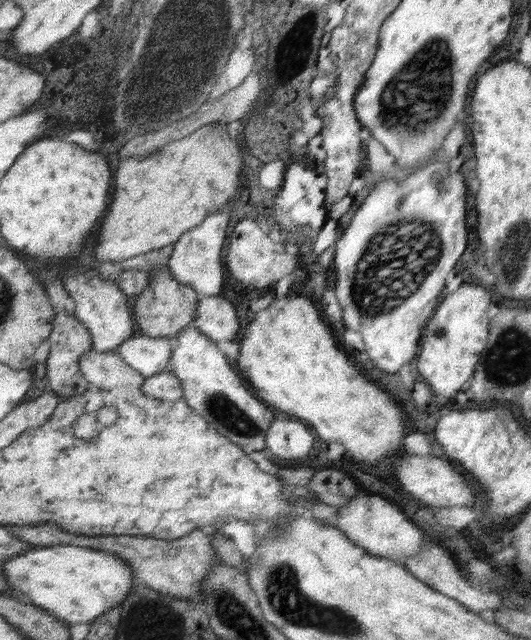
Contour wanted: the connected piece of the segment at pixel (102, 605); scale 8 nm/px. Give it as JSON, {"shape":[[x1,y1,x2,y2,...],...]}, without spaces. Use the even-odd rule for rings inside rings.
{"shape":[[66,544,36,546,24,554,7,558,2,571,12,590,19,592,20,600,42,607,72,624,90,623,110,608,121,606,132,594,134,583,138,583,126,559,108,551]]}

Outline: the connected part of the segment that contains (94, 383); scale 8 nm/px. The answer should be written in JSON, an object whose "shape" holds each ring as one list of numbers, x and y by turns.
{"shape":[[92,348,80,358,79,368,88,386,98,389,123,387,139,389,145,382,145,377,128,366,118,352,96,352]]}

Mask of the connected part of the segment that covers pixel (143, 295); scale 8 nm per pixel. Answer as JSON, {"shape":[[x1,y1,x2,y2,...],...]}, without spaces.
{"shape":[[168,266,160,270,148,270,148,275,150,275,148,288,136,296,134,304,133,318,136,326,139,332,152,338,174,338,180,330,191,326,196,320,196,306,201,294,197,293,190,284,182,284,170,276]]}

